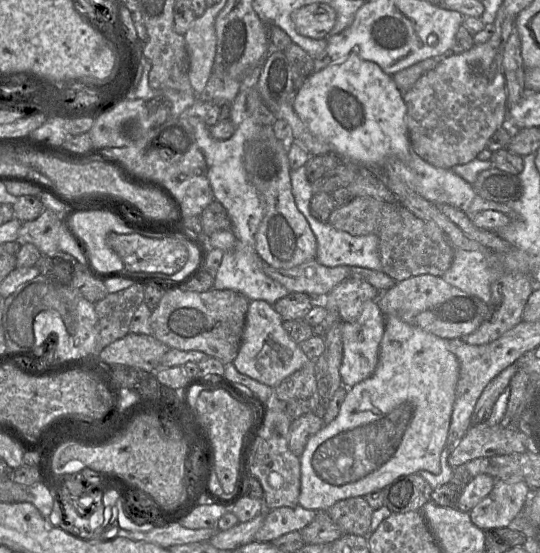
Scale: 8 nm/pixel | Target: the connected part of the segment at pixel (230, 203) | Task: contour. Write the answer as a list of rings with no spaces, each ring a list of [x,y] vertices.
[[[240,85],[240,90],[239,90],[237,96],[230,103],[229,119],[231,120],[231,122],[235,126],[235,131],[234,131],[233,135],[226,140],[217,140],[211,136],[211,134],[209,132],[210,127],[207,127],[201,118],[196,117],[196,116],[187,117],[188,123],[193,128],[196,143],[198,145],[200,151],[202,152],[202,154],[205,158],[206,164],[207,164],[207,178],[208,178],[210,187],[212,189],[214,199],[217,200],[225,208],[225,210],[228,214],[228,217],[230,219],[230,222],[231,222],[231,231],[233,232],[233,234],[236,237],[236,246],[234,247],[234,249],[232,251],[224,252],[224,256],[223,256],[223,259],[221,261],[221,264],[220,264],[219,268],[217,269],[217,271],[214,273],[213,289],[216,289],[216,290],[225,290],[225,289],[233,290],[233,291],[236,291],[236,292],[243,294],[250,301],[252,301],[252,300],[263,300],[263,301],[265,301],[265,302],[267,302],[273,306],[276,303],[276,301],[278,301],[281,298],[286,297],[289,294],[289,291],[283,285],[281,285],[279,282],[271,279],[270,277],[268,277],[264,273],[264,271],[263,271],[264,261],[259,257],[259,255],[257,254],[257,252],[255,250],[255,234],[256,234],[258,226],[259,226],[259,224],[263,218],[263,204],[262,204],[262,200],[260,199],[257,190],[247,179],[246,172],[245,172],[245,169],[243,166],[243,155],[244,155],[244,145],[245,145],[246,141],[248,139],[250,139],[257,132],[259,126],[265,126],[265,125],[257,125],[249,116],[249,114],[247,112],[247,108],[246,108],[246,92],[245,92],[245,89],[242,87],[242,85]]]

